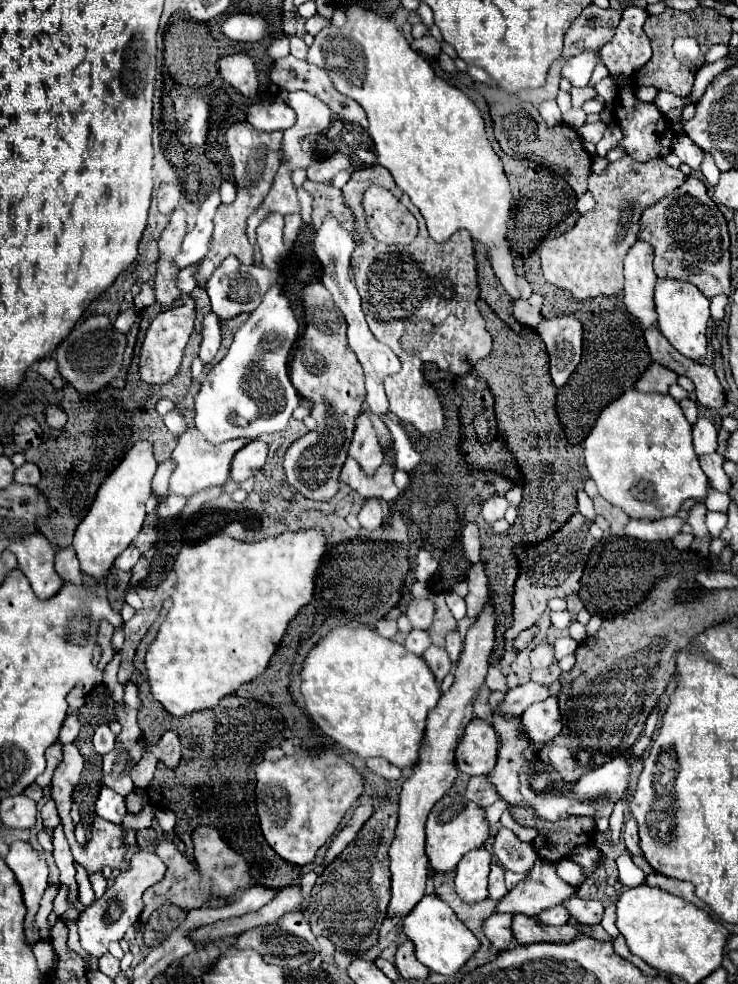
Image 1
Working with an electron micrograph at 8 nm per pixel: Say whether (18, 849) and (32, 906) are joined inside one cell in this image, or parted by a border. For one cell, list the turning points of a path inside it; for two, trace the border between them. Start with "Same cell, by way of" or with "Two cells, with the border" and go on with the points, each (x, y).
Same cell, by way of (25, 878)

